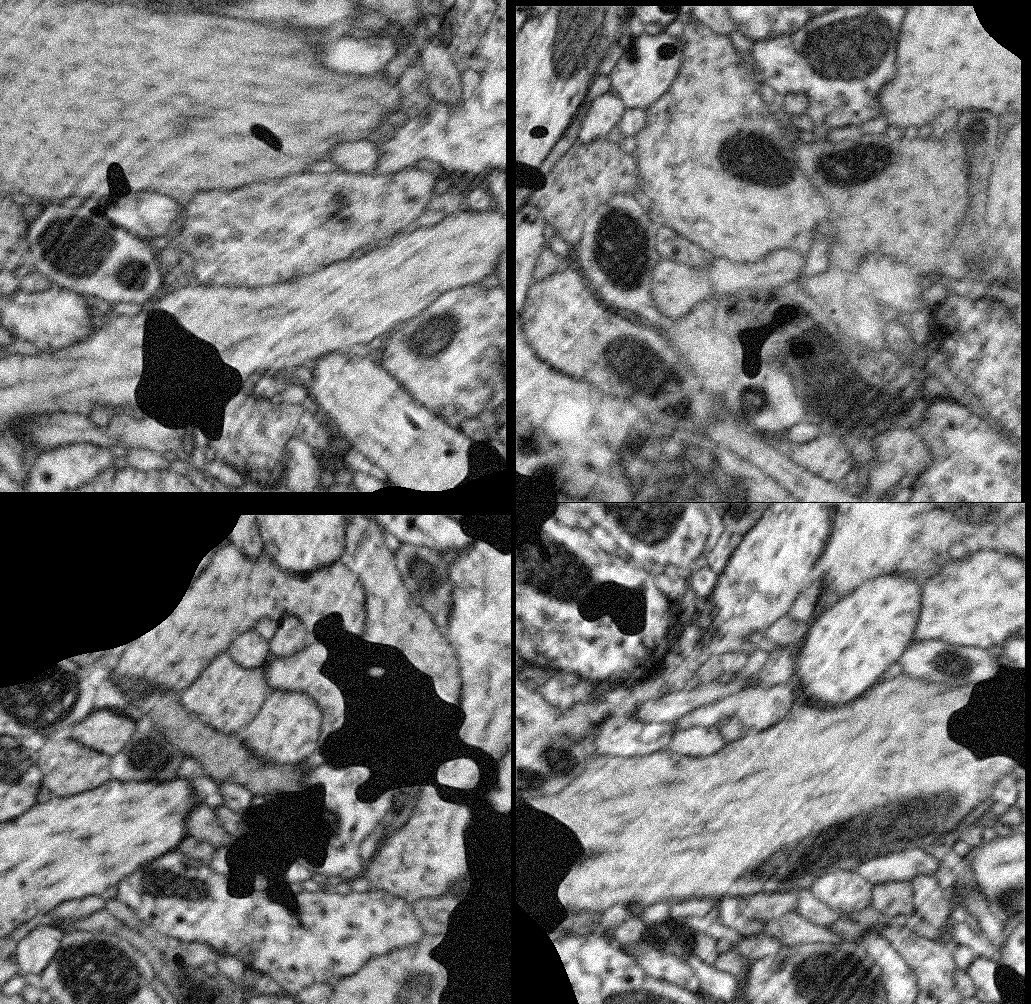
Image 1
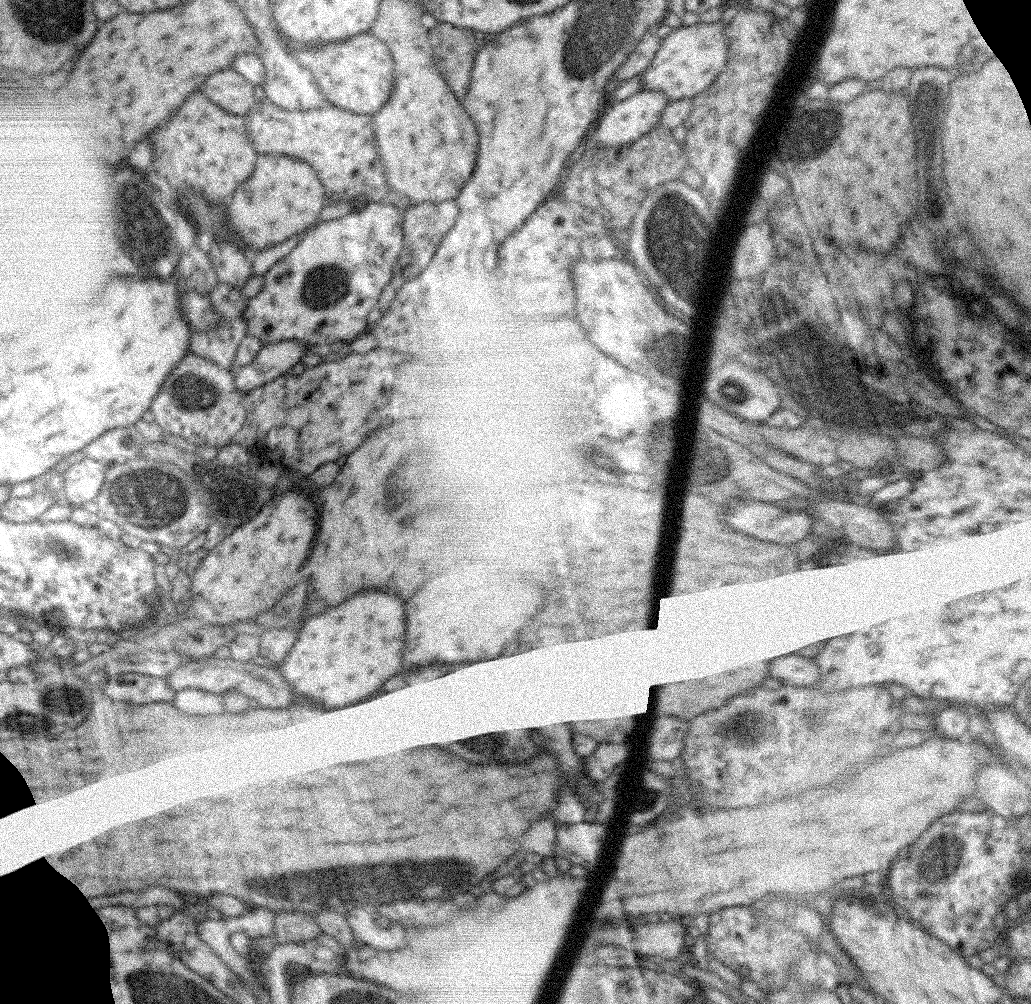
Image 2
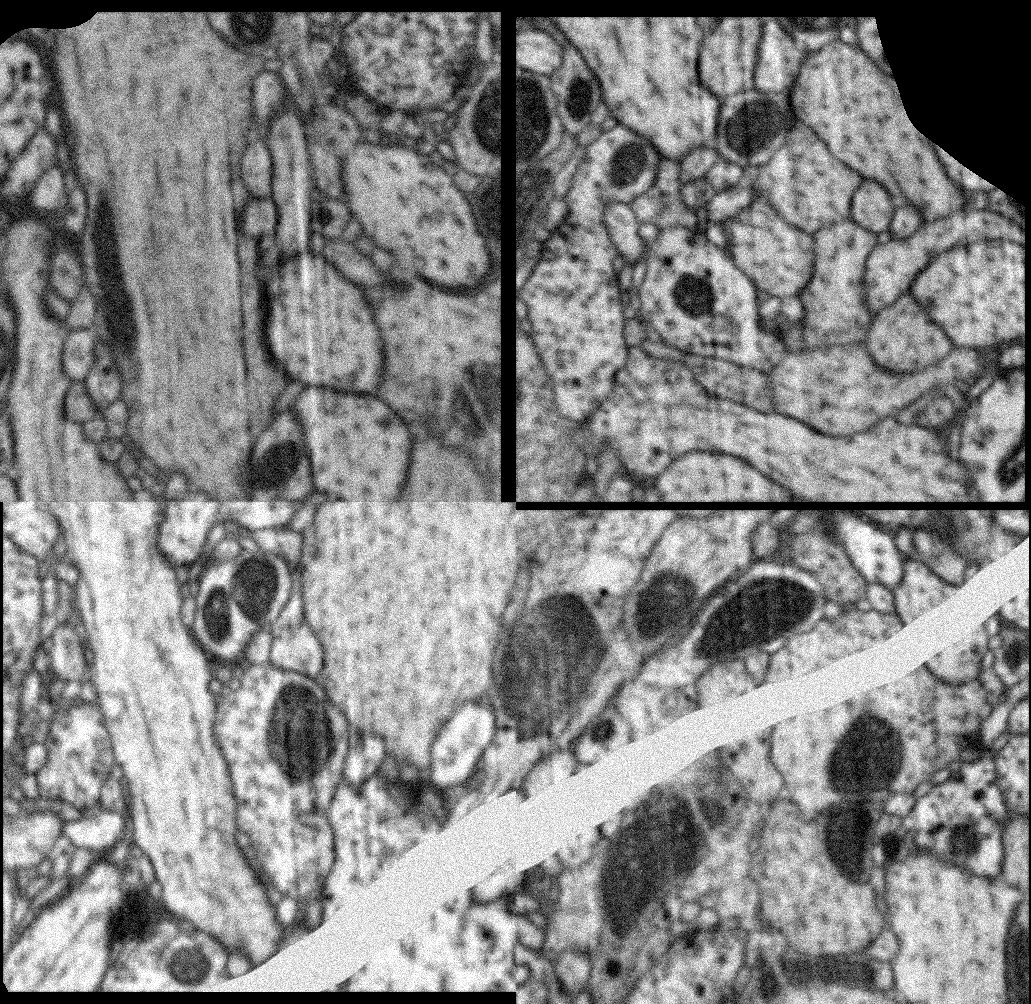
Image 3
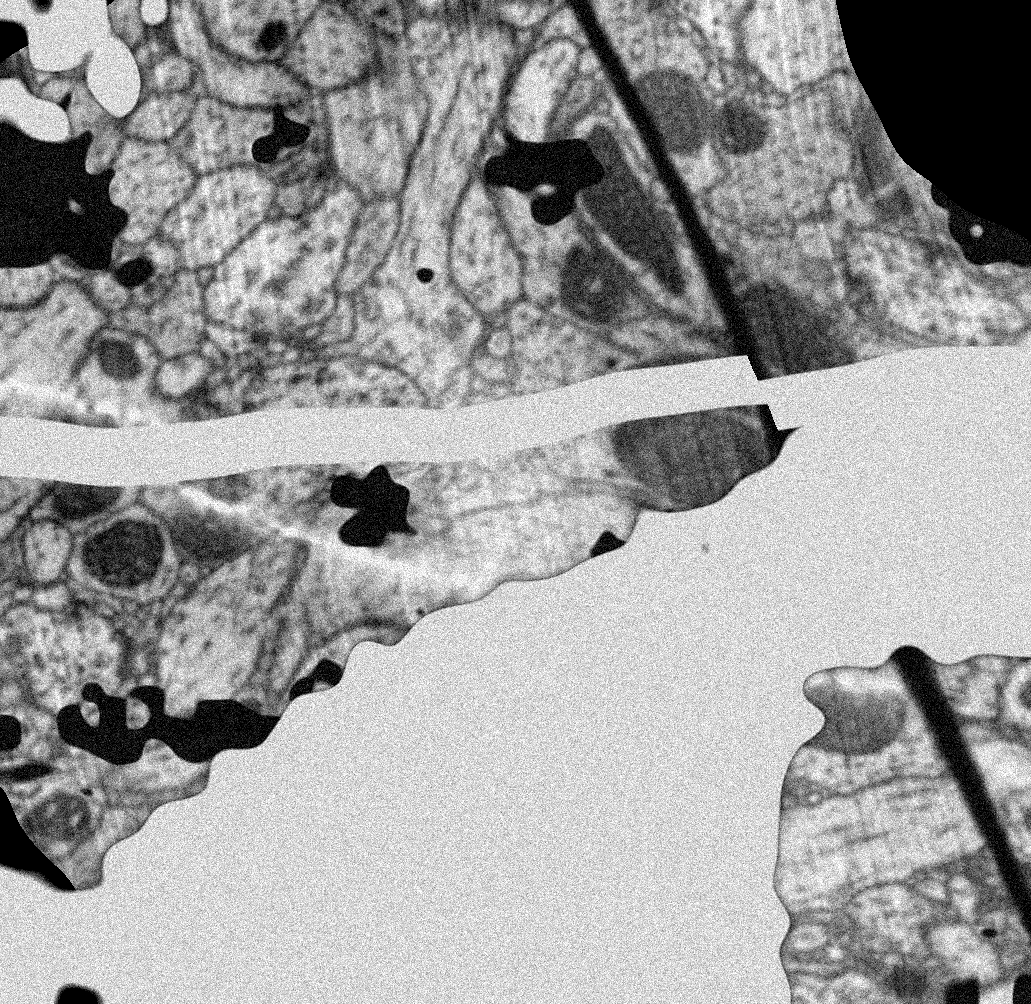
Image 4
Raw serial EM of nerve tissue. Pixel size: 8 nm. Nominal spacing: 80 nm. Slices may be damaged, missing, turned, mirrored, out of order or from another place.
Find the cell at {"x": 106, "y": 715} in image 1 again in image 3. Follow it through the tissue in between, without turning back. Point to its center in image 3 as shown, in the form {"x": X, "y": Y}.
{"x": 779, "y": 58}

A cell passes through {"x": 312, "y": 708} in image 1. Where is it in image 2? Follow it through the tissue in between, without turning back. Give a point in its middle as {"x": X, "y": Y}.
{"x": 284, "y": 196}

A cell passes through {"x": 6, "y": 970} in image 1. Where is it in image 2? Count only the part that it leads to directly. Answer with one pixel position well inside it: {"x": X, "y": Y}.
{"x": 18, "y": 509}

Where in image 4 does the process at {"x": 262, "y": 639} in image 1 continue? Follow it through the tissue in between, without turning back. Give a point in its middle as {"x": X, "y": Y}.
{"x": 160, "y": 117}

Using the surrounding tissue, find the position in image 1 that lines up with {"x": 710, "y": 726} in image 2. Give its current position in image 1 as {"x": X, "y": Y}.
{"x": 212, "y": 201}

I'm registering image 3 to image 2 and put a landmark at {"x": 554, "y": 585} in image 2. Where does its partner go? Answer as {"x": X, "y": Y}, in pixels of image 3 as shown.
{"x": 408, "y": 517}

